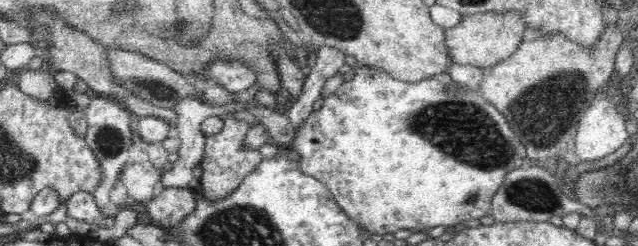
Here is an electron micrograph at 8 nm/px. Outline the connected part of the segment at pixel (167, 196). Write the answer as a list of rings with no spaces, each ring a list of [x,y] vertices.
[[[163,188],[157,197],[145,200],[144,205],[153,222],[161,227],[175,227],[187,218],[197,204],[195,192],[188,188]]]

